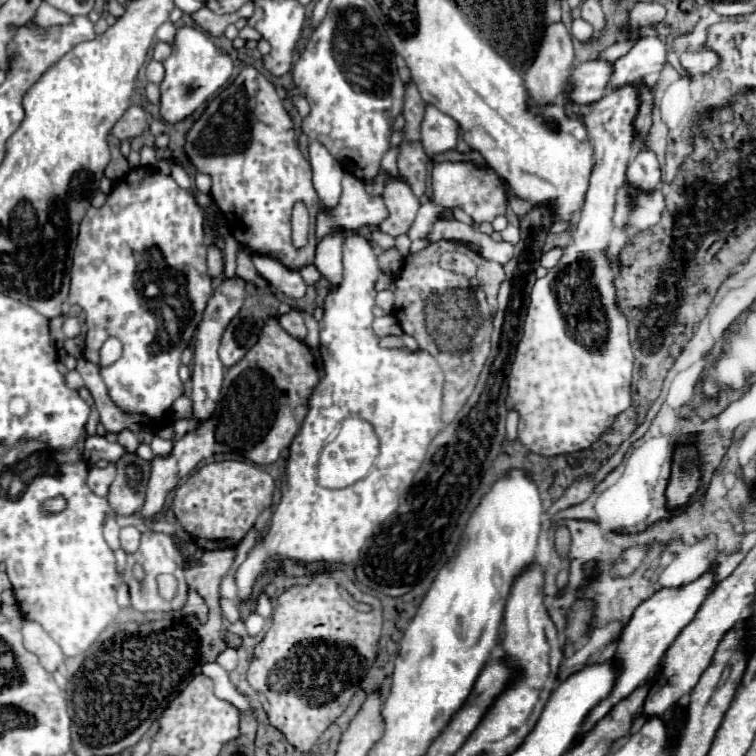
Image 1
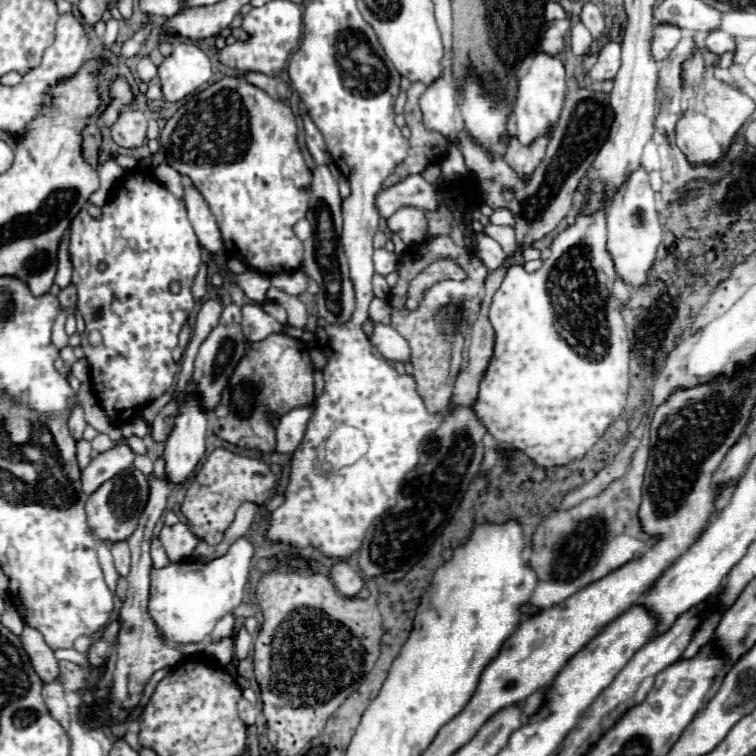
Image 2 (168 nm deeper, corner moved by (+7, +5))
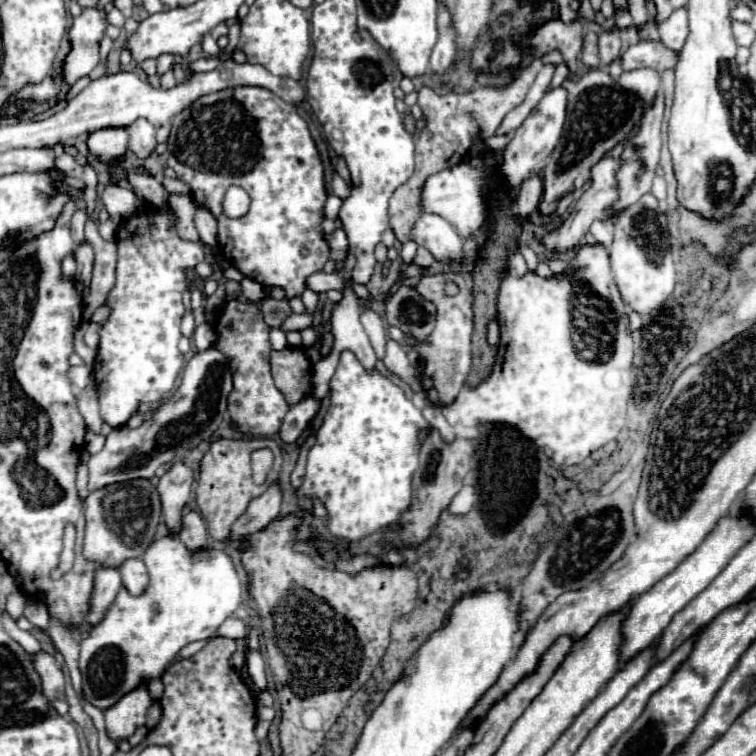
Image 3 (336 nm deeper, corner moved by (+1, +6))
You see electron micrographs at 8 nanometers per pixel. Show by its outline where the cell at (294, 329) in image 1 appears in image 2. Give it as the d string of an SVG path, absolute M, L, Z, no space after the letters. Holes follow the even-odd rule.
M248 303L242 307L242 331L250 343L262 341L272 333L280 333L284 325L280 325L272 315L262 311L262 307Z

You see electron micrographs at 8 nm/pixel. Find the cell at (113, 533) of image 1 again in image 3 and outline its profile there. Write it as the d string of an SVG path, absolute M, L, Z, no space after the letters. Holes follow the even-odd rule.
M100 566L96 570L94 592L92 592L92 602L90 602L92 608L90 608L90 616L88 616L90 624L98 624L104 618L106 610L114 602L120 588L122 588L122 580L120 580L118 570L114 570L110 566Z

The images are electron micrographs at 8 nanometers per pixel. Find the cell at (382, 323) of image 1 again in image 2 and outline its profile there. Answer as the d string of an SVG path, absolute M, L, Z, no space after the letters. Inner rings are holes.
M376 323L374 333L370 337L370 343L378 349L378 353L392 363L408 363L410 347L408 343L398 335L398 331L390 325Z

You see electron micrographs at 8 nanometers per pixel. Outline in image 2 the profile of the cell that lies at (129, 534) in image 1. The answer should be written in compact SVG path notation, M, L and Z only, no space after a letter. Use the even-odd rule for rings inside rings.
M112 543L112 557L114 557L114 567L116 571L126 577L128 571L130 571L130 547L128 543Z

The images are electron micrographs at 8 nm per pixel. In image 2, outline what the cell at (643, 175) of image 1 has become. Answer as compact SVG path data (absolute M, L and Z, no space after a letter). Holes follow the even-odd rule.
M644 169L634 171L628 181L620 187L614 195L612 207L606 211L606 225L608 225L608 243L606 251L614 261L616 275L632 285L642 287L648 283L648 271L656 261L658 245L662 243L662 225L658 221L658 213L654 207L654 191L648 183L648 173Z

